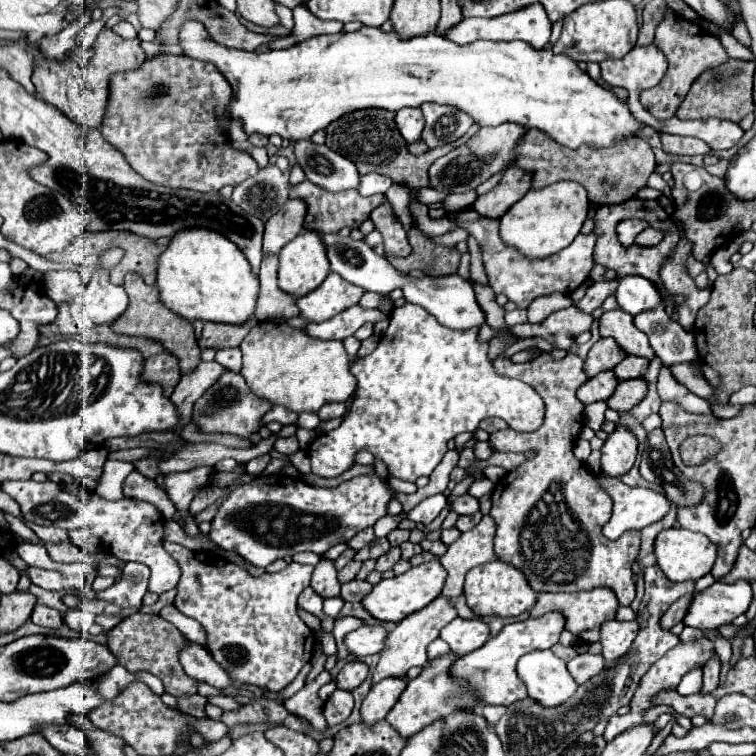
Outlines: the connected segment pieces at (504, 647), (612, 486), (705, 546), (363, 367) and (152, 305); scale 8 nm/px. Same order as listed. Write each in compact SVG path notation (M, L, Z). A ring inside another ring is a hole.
M557 611L545 613L543 617L529 617L525 621L505 625L499 631L499 635L491 637L483 647L461 657L453 667L453 675L465 679L477 691L477 697L483 705L505 705L505 707L509 707L515 701L527 697L527 687L515 671L519 657L527 655L527 651L551 649L559 641L563 627L565 627L565 619Z
M597 475L597 481L613 499L613 517L603 527L603 535L609 539L619 539L629 529L643 529L663 519L671 507L671 501L653 489L631 489L621 479L607 475Z
M673 527L659 533L655 555L669 581L697 581L711 571L717 547L707 535Z
M413 303L395 307L389 329L381 337L377 349L371 355L359 357L351 363L351 373L357 377L357 389L355 399L343 417L343 423L337 429L319 435L307 451L313 473L319 477L337 477L353 467L357 451L367 449L375 457L383 459L395 477L403 481L417 481L417 477L433 473L433 469L447 453L449 439L463 431L475 431L481 419L501 417L515 431L535 431L541 427L545 411L543 399L527 383L497 375L487 355L489 343L479 341L477 335L479 329L453 331L443 327L423 307Z
M127 273L125 275L125 291L129 295L129 307L127 311L111 325L111 329L115 333L121 335L135 335L135 337L149 337L153 341L159 341L171 355L175 355L179 359L179 367L181 367L181 375L187 375L189 371L195 371L197 363L201 361L201 349L195 341L195 333L193 327L187 319L183 319L181 315L169 311L161 299L159 299L159 291L151 285L147 285L137 273Z

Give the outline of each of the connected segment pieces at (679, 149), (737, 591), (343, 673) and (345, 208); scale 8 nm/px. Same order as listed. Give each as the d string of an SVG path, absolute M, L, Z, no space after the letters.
M661 135L661 143L669 155L705 155L711 151L705 141L681 135Z
M737 581L733 585L713 583L711 587L693 593L687 615L683 617L683 625L701 631L719 629L721 625L743 615L751 599L753 591L747 581Z
M349 661L335 677L335 685L337 685L337 689L353 691L355 687L359 687L365 681L365 677L367 677L367 665L361 661Z
M303 181L295 187L291 187L289 191L289 199L301 199L307 205L307 215L305 215L305 229L309 231L319 231L319 233L337 233L343 227L349 229L357 229L365 219L369 219L369 213L383 203L383 195L373 195L369 199L361 197L359 191L349 189L349 191L341 191L341 193L327 193L321 187Z

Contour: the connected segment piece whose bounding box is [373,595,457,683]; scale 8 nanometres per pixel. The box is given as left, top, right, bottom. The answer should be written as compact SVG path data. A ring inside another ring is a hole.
M439 595L439 599L433 599L427 607L415 611L413 615L407 615L387 637L387 647L381 651L381 661L373 673L373 683L385 679L385 677L405 677L409 667L423 667L427 663L427 645L439 637L439 631L457 617L457 609L453 607L453 601L445 595Z

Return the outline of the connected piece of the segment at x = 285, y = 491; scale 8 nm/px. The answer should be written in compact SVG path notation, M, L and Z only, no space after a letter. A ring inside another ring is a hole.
M377 473L359 475L333 489L321 489L287 475L255 477L235 489L219 507L211 521L209 539L227 551L239 553L255 567L291 557L299 551L323 555L337 543L347 543L359 531L373 527L377 519L387 515L393 491Z

